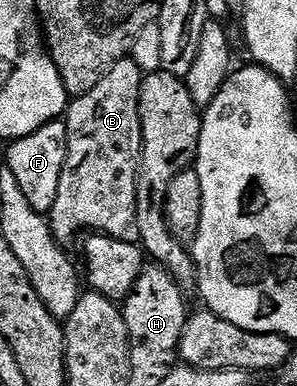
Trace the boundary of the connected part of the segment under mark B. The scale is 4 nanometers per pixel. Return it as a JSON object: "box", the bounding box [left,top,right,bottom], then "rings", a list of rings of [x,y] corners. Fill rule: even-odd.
{"box":[50,58,145,245],"rings":[[[132,58],[118,61],[94,89],[85,95],[77,95],[69,102],[66,108],[66,122],[68,125],[68,156],[66,165],[62,169],[62,181],[58,183],[58,198],[54,200],[54,209],[50,213],[50,222],[52,224],[52,236],[57,239],[61,245],[68,245],[68,242],[75,237],[79,231],[83,233],[99,233],[109,235],[118,241],[139,244],[140,234],[138,233],[138,173],[140,172],[140,154],[142,153],[142,121],[140,120],[140,86],[144,80],[145,72],[138,69],[138,65]]]}

